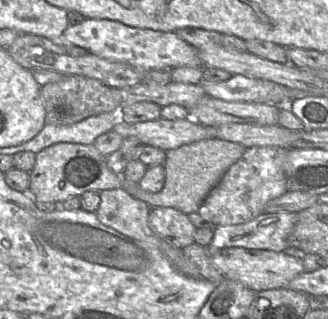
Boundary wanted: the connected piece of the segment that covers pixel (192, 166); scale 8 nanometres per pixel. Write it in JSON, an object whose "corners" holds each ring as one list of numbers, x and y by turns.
{"corners":[[205,139,166,151,162,165,165,169,165,184,161,191,149,193,137,186,127,186,131,194,146,202,151,208,172,207,187,214,197,212,202,202,219,182,223,174,244,153,246,147,237,142,220,139]]}

